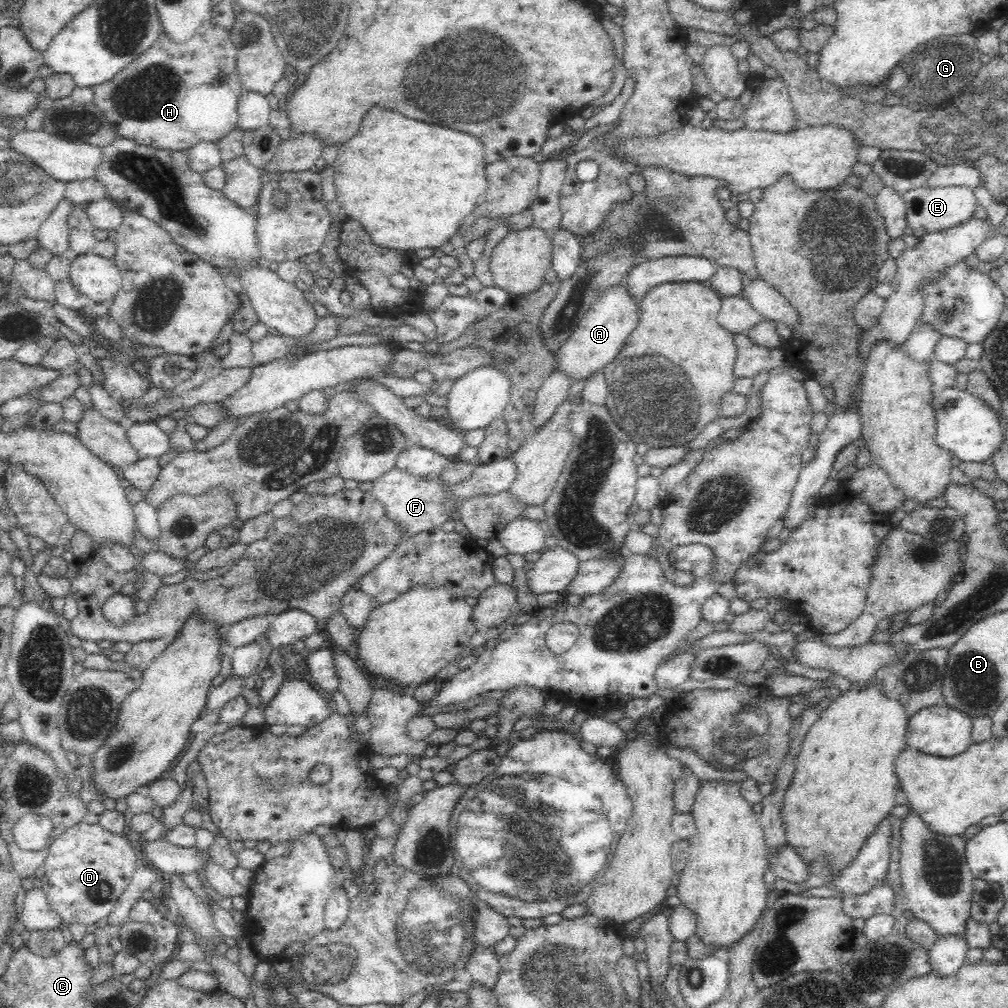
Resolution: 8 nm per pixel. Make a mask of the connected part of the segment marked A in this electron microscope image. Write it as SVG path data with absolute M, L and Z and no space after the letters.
M622 282L609 286L598 295L580 320L578 328L555 353L554 370L564 372L573 384L580 380L588 380L594 373L615 360L626 338L636 330L638 320L640 320L639 300L630 295L630 291L622 285Z

